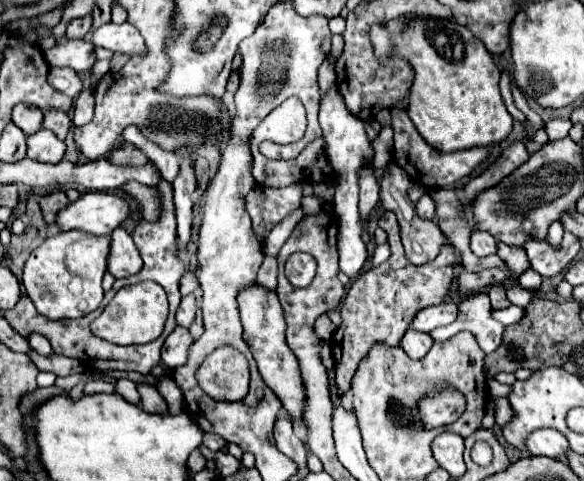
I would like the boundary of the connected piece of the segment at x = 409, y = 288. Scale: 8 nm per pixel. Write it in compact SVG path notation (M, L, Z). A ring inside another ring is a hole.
M388 211L382 213L378 225L388 233L388 243L392 249L392 255L386 263L380 263L372 267L370 271L356 277L356 281L350 285L348 295L340 307L342 325L334 331L330 339L330 347L334 353L334 381L338 385L338 395L344 395L350 389L350 381L360 365L360 361L370 353L370 349L378 345L398 347L402 335L410 327L414 315L432 305L440 305L444 295L448 293L452 281L454 281L454 263L456 253L454 247L448 245L438 255L436 263L428 263L422 267L416 267L408 263L402 241L400 241L400 227L396 223L396 217Z

